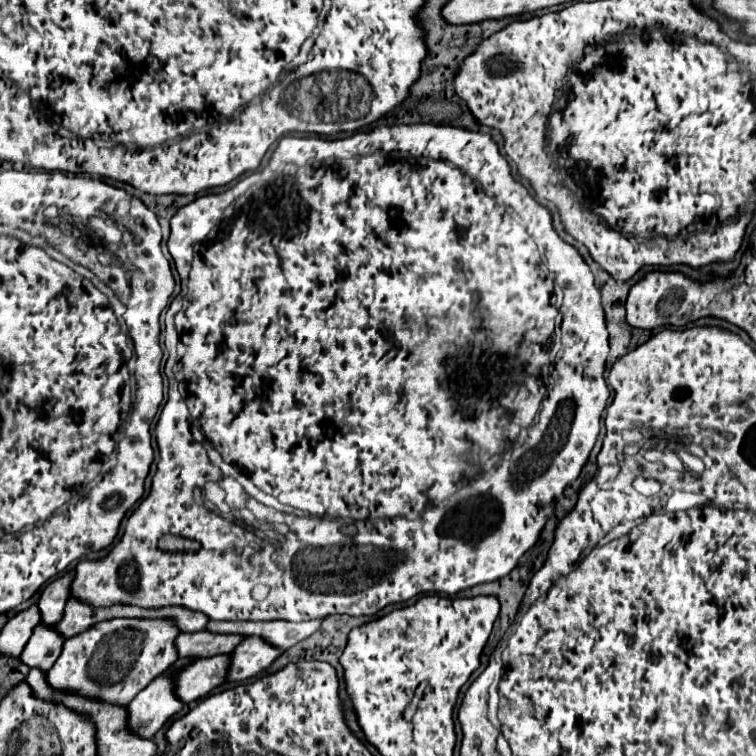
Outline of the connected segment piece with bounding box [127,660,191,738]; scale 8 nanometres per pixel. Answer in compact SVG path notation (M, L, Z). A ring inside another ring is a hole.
M177 660L169 672L157 676L147 688L143 688L127 706L127 726L139 738L153 738L153 734L173 716L183 704L173 692L173 672L191 660Z

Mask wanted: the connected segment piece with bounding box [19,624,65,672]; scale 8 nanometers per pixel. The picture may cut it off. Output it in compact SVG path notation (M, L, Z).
M35 626L33 630L33 636L29 638L27 646L23 648L19 660L23 664L27 664L29 668L39 668L41 672L47 672L57 656L61 654L61 648L63 648L63 642L61 636L57 636L57 632L53 632L53 628L41 628Z

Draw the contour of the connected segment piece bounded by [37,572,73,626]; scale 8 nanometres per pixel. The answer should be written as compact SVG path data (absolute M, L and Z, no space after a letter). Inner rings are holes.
M73 572L53 580L51 584L47 584L47 588L41 592L41 598L37 602L39 612L41 612L41 624L45 626L53 626L61 620L63 616L63 608L65 602L69 598L69 580L73 578Z

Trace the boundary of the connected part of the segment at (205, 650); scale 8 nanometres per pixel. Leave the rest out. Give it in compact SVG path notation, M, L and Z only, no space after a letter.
M211 632L181 634L175 638L179 658L209 658L217 654L229 654L243 638L241 636L213 636Z

